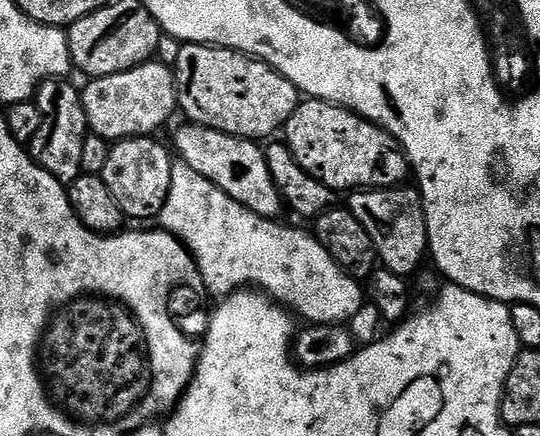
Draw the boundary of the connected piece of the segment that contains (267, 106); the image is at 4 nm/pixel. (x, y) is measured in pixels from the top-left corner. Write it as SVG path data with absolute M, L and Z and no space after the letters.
M182 45L181 54L174 65L174 73L179 113L184 113L189 123L204 126L207 130L233 134L235 138L267 139L272 136L267 134L274 133L276 129L277 133L288 125L290 116L302 101L302 95L293 82L282 76L274 67L250 54L239 54L237 50L225 50L222 46Z

